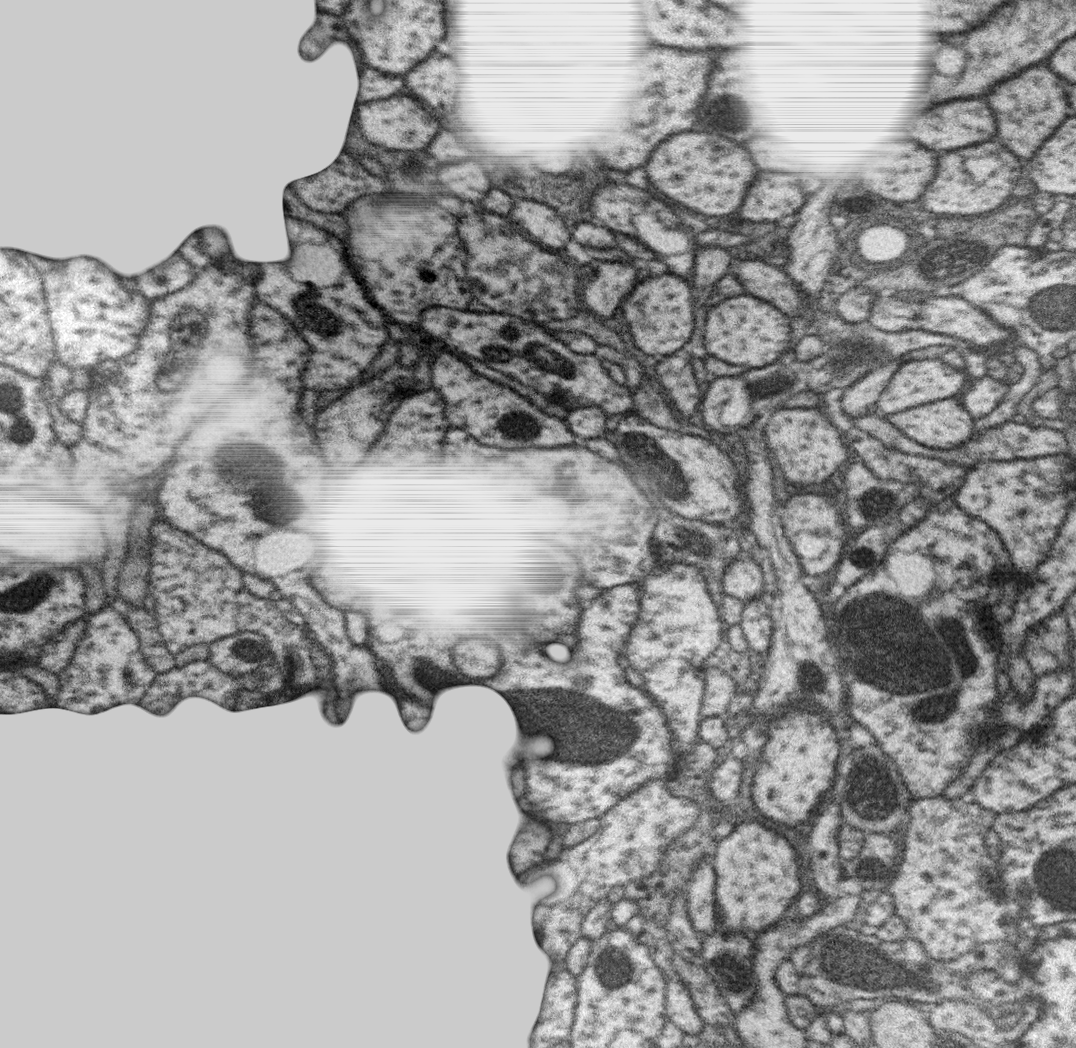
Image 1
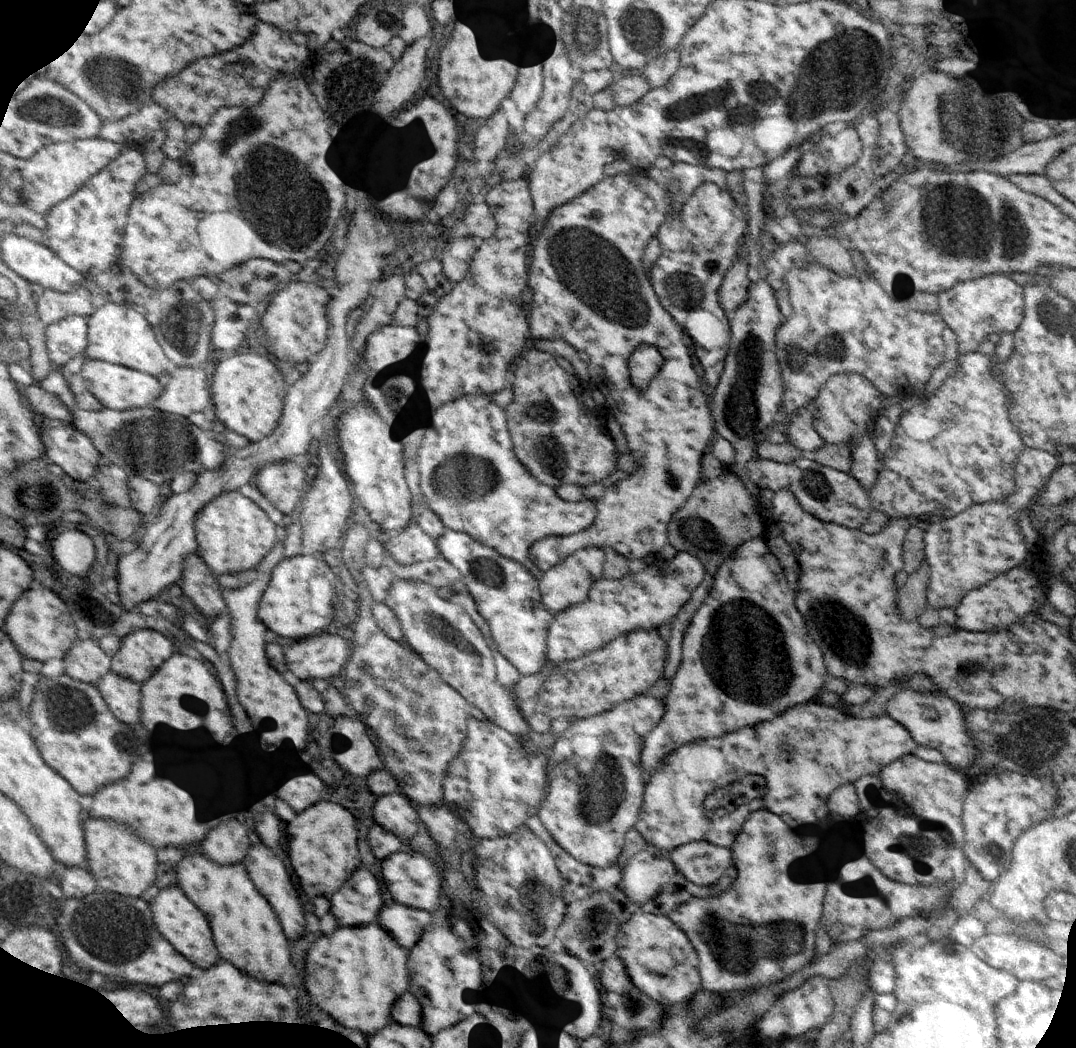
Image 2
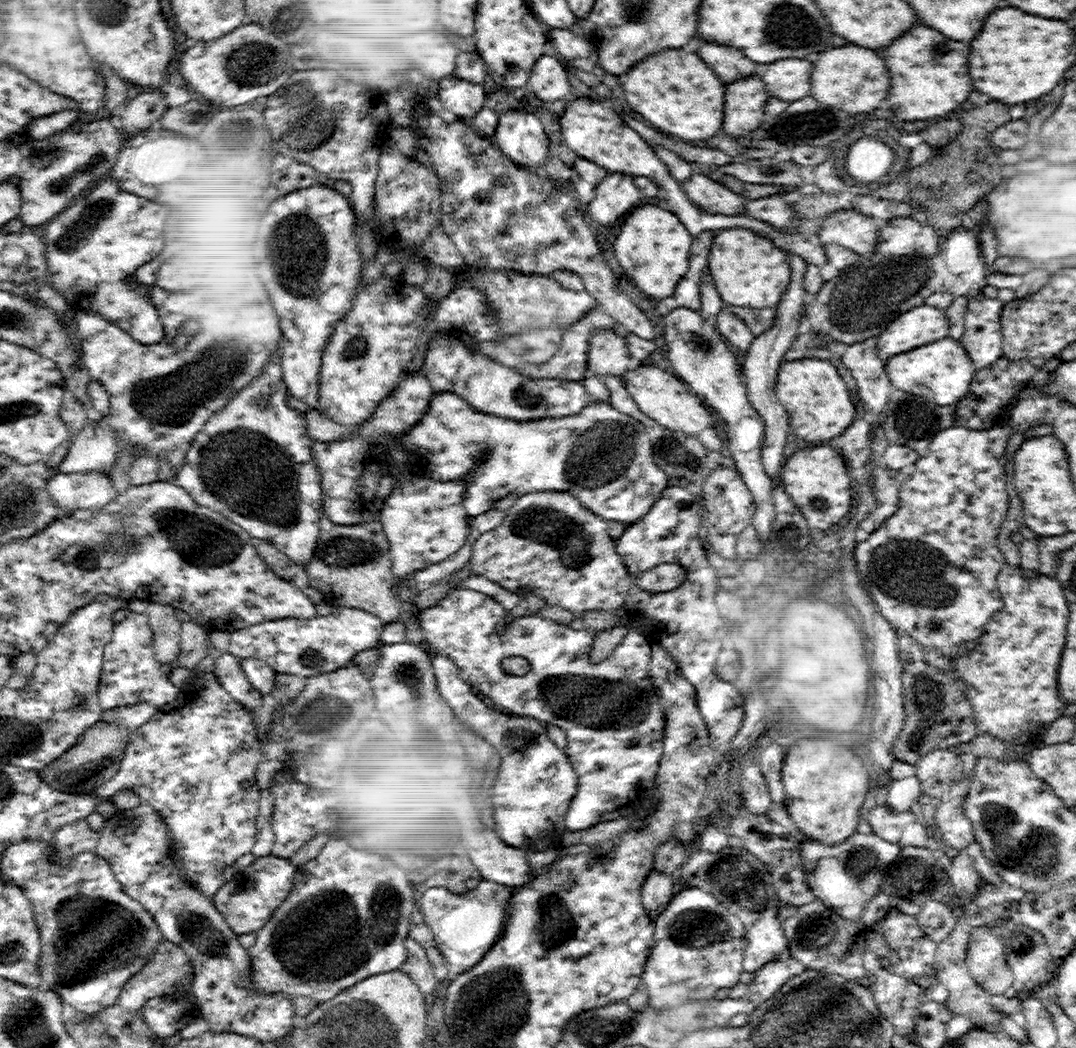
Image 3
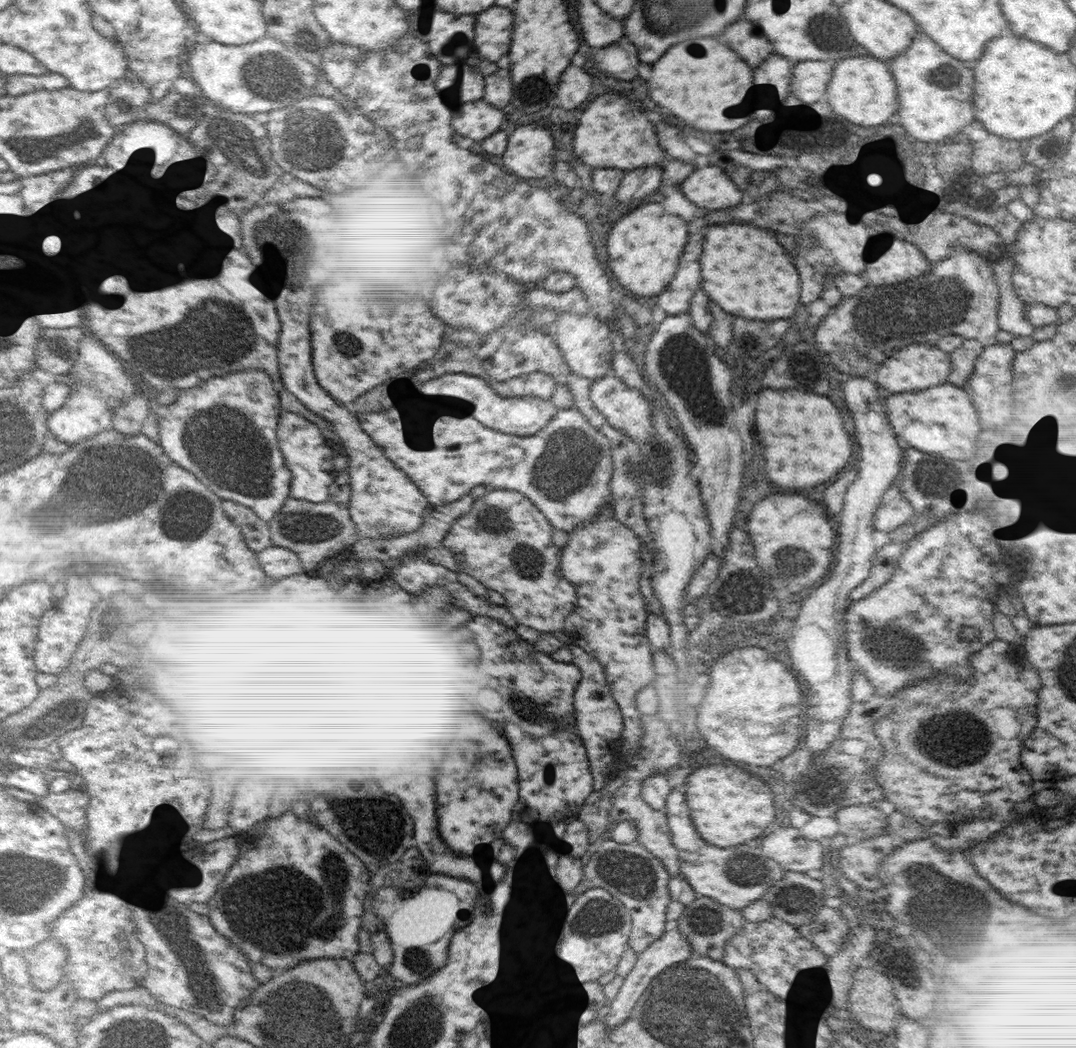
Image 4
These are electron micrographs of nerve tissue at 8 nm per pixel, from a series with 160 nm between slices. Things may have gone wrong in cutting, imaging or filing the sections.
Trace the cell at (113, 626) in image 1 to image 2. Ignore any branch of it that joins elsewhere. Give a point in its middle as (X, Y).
(964, 551)

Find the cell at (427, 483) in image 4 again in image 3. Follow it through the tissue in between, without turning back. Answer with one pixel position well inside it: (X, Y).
(600, 455)

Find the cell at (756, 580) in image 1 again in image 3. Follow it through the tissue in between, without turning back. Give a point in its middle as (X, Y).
(730, 506)

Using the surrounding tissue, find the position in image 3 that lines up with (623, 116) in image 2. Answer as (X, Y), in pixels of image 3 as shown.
(661, 846)

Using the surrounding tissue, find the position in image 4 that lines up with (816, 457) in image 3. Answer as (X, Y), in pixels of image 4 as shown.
(796, 504)

